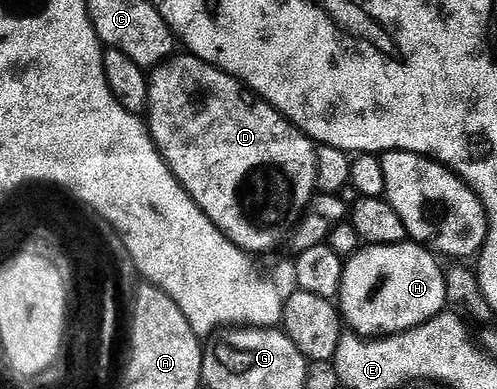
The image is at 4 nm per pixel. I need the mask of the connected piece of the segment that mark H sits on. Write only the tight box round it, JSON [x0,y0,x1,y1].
[337,241,446,337]

